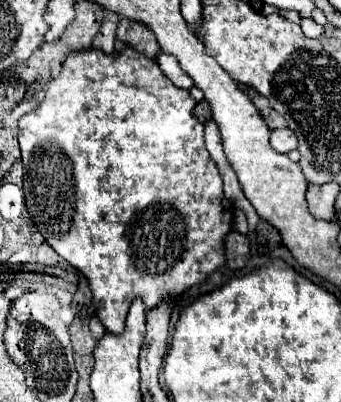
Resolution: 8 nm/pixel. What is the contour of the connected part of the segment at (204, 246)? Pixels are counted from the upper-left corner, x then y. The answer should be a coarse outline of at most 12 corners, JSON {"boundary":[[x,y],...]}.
{"boundary":[[69,55],[21,117],[25,205],[101,325],[227,267],[195,101]]}

